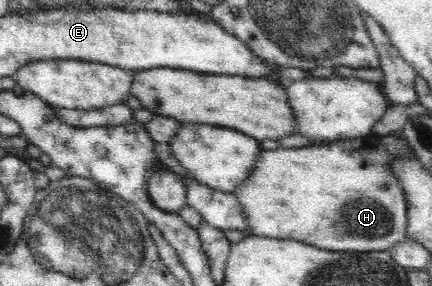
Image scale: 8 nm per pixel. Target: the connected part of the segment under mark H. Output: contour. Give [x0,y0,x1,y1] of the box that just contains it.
[234,131,413,252]

